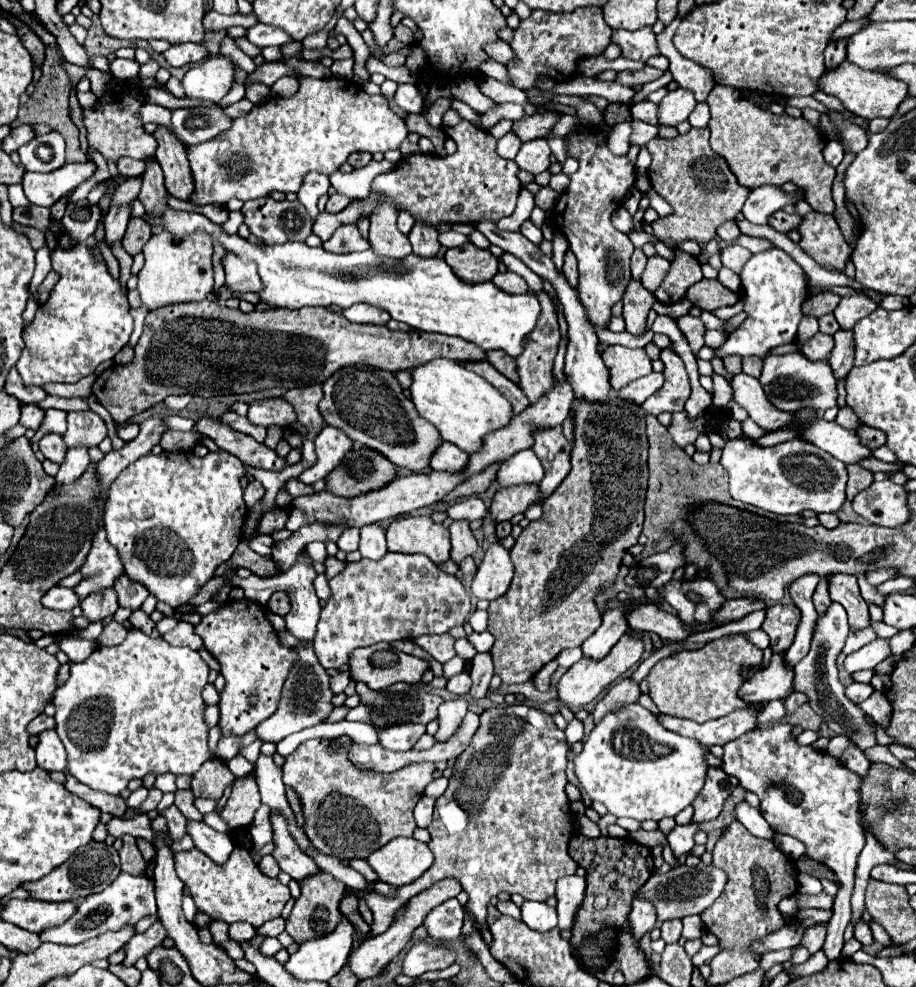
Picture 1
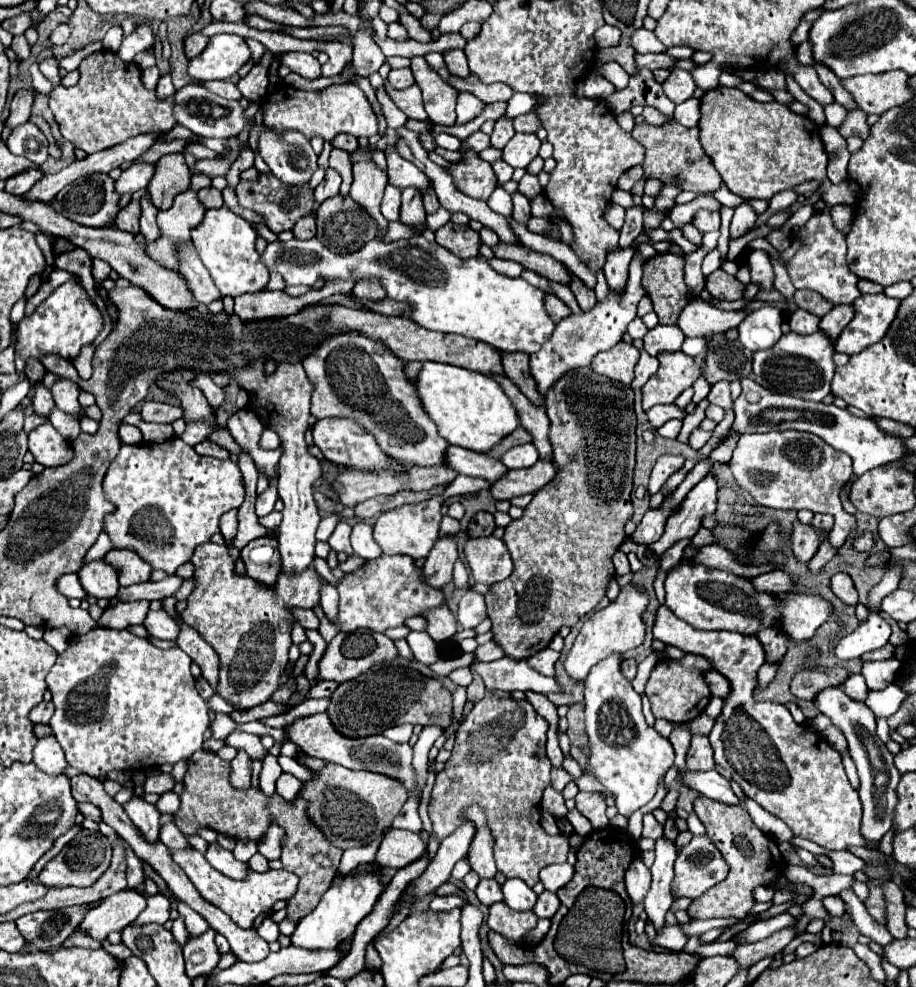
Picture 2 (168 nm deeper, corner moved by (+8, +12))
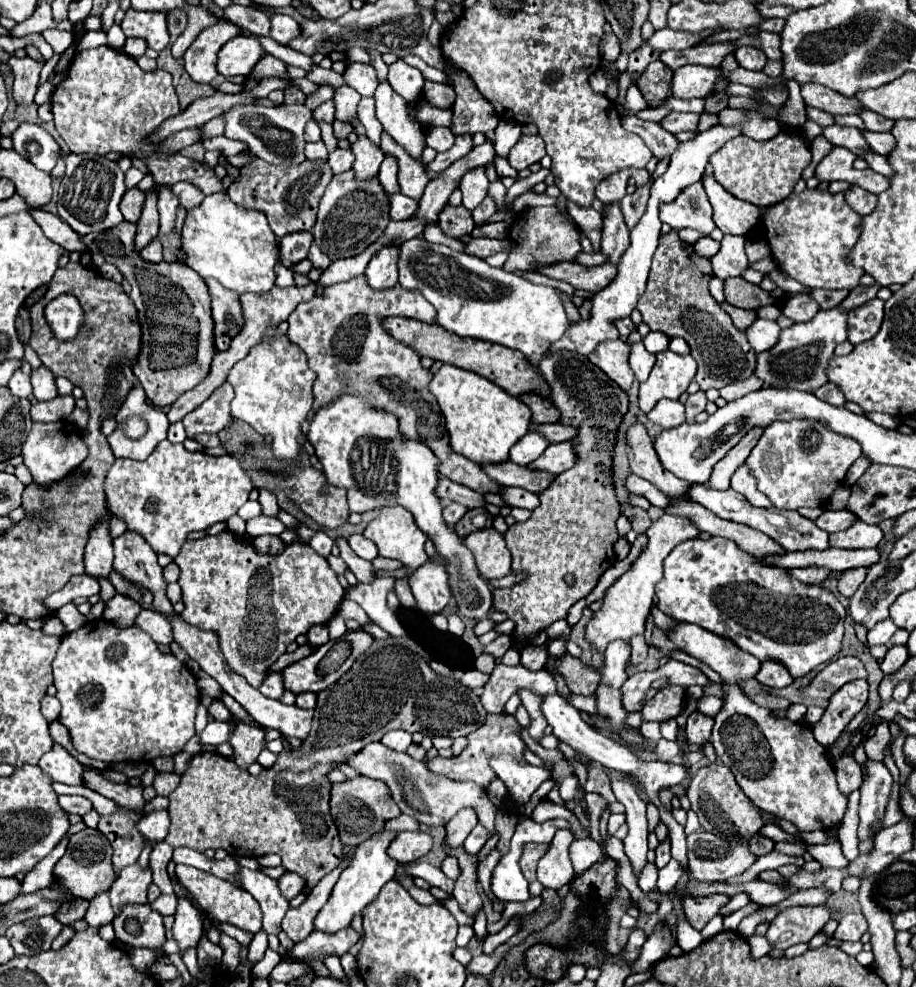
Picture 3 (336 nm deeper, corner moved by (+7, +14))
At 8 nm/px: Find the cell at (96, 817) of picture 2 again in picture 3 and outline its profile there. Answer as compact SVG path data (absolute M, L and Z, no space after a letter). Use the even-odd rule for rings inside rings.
M58 796L58 806L68 814L80 814L80 816L92 810L92 802L84 796Z

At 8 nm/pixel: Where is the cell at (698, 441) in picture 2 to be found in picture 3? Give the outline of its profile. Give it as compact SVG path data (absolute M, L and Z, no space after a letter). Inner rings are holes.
M702 390L696 392L696 394L690 394L688 400L686 400L686 420L688 420L688 422L694 422L694 416L700 414L700 412L704 412L706 402L708 402L708 400L706 400L706 396L704 396Z

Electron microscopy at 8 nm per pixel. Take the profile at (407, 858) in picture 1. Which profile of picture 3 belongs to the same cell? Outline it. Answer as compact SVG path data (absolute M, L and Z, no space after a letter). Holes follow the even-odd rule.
M400 832L390 844L388 854L398 862L414 862L426 856L432 848L432 836L426 832Z

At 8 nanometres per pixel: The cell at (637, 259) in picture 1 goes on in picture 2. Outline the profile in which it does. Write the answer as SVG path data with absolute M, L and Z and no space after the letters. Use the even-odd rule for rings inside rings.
M633 206L627 210L625 224L621 228L619 248L631 248L637 242L641 232L643 232L643 210L639 206Z

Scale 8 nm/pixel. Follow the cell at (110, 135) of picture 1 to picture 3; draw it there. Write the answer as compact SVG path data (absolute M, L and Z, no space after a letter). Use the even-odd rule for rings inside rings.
M108 46L88 48L74 56L66 78L52 92L50 106L56 130L74 154L120 152L146 164L156 184L172 186L186 180L198 186L204 194L224 190L222 180L206 162L182 158L182 154L156 158L154 154L158 150L158 144L144 142L144 138L150 138L164 120L180 114L172 76L166 70L156 68L154 72L144 72L128 54L122 54Z

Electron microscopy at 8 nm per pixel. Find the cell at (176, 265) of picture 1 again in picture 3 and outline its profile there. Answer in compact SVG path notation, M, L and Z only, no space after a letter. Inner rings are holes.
M176 182L174 186L172 186L172 192L180 198L180 204L184 206L184 208L192 208L192 206L198 206L202 200L204 200L204 194L202 194L202 190L198 190L196 186L192 186L192 184L188 184L188 182Z

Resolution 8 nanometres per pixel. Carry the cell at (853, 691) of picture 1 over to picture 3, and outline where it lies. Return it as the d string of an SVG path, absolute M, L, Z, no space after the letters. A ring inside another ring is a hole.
M854 680L844 684L830 698L830 704L824 710L822 720L812 726L814 740L818 740L818 744L822 744L824 748L832 746L838 740L840 732L846 728L846 724L864 708L866 700L868 680Z

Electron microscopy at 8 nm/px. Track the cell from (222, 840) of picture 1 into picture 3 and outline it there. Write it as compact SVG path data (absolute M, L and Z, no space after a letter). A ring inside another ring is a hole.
M242 868L242 872L238 874L242 888L246 888L262 906L264 912L264 930L268 934L278 934L280 922L286 914L286 910L290 908L290 902L282 896L280 888L278 888L278 880L266 876L264 872L254 872L248 868Z

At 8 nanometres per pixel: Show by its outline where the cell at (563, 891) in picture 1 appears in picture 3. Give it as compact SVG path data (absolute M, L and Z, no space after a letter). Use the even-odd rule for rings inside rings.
M562 829L556 832L550 848L538 862L536 874L538 874L538 880L542 886L558 890L574 878L572 862L568 856L568 846L573 840L574 836L570 830Z

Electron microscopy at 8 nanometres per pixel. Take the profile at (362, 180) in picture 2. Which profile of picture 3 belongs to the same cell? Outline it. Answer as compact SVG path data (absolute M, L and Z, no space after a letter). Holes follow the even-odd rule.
M358 136L358 140L352 144L352 152L356 156L354 170L358 178L372 178L378 174L378 168L384 160L384 152L372 144L366 136Z

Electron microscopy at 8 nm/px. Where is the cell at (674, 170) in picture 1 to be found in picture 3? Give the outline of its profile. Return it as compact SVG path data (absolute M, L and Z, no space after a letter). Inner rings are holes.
M624 116L622 118L622 126L628 132L638 134L658 160L664 158L664 156L670 156L672 150L676 150L676 144L678 144L676 136L670 134L670 132L666 132L656 122L646 122L646 120L640 120L638 116Z

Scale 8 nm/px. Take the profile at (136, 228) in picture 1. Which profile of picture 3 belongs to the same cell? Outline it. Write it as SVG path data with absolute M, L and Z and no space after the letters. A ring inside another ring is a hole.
M130 188L126 190L122 202L120 202L120 212L124 216L124 220L128 222L138 222L140 214L142 214L142 206L144 206L144 200L146 200L146 194L138 188Z

